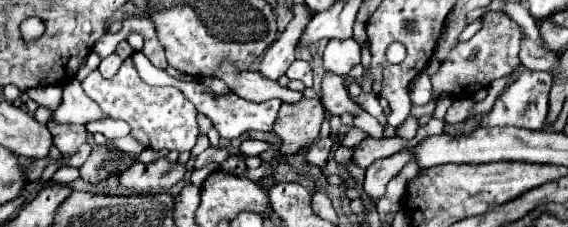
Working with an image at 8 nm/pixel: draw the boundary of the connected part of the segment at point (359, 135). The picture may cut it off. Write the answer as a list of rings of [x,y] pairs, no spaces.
[[[351,128],[351,130],[343,136],[341,146],[345,146],[345,148],[353,148],[353,146],[355,146],[355,144],[359,144],[365,136],[367,136],[365,132],[361,132],[361,130],[357,130],[357,128]]]

